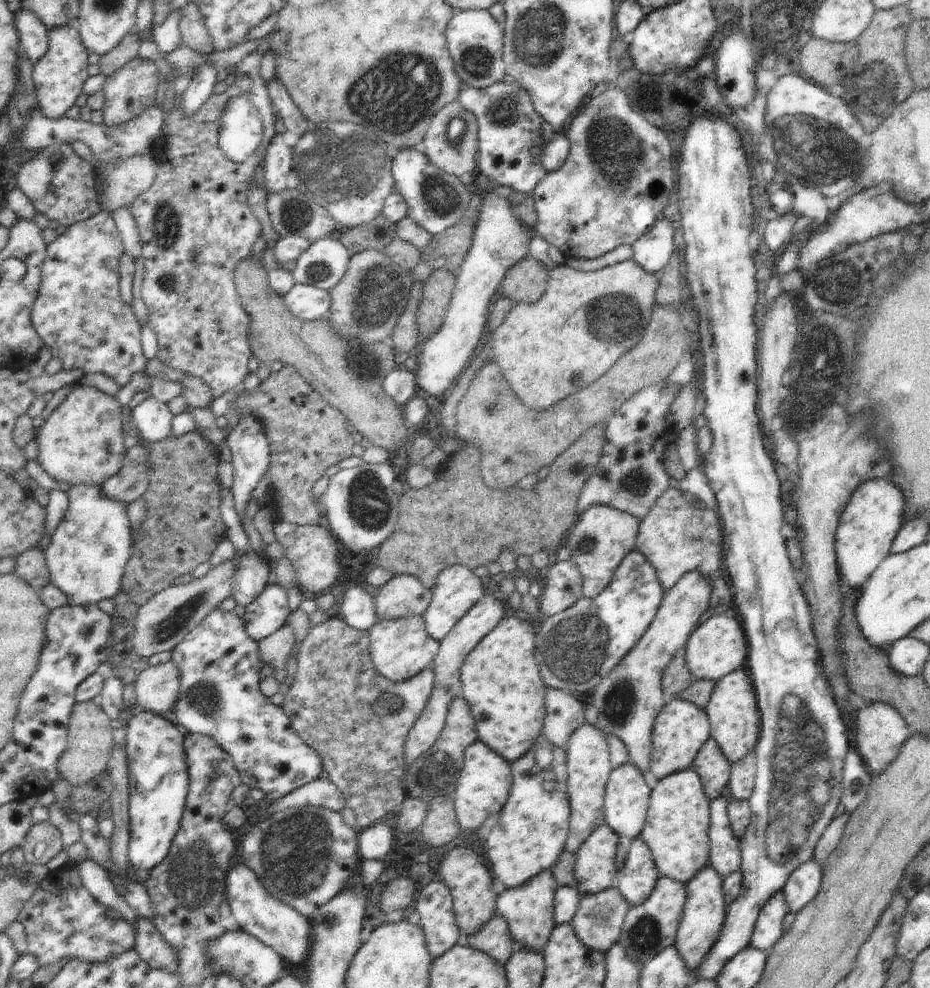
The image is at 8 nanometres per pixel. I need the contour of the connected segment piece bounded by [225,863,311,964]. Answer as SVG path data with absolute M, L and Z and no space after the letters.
M244 863L232 866L225 880L227 885L225 899L230 903L232 916L238 923L239 929L258 938L288 962L294 962L294 964L302 962L306 954L309 954L311 920L302 916L293 907L273 898L262 885L255 871Z

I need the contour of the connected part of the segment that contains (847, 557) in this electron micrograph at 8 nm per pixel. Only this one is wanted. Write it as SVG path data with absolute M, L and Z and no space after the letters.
M884 477L865 481L850 496L834 536L843 587L863 588L874 570L889 556L893 541L905 523L905 505L902 490Z

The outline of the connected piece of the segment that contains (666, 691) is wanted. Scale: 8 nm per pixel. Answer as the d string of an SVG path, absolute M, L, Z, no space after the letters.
M683 651L676 654L675 658L664 670L661 688L665 703L670 703L680 695L680 692L694 685L697 679L691 674Z

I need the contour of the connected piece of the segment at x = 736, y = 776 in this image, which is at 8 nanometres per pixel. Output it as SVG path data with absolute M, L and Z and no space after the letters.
M755 750L739 762L732 763L726 795L729 798L748 801L753 795L756 770Z

